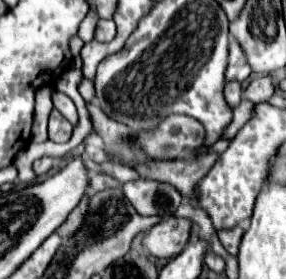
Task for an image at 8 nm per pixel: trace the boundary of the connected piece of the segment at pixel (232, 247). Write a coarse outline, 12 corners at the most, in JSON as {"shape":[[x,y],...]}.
{"shape":[[243,228],[219,230],[219,240],[229,254],[237,254]]}

